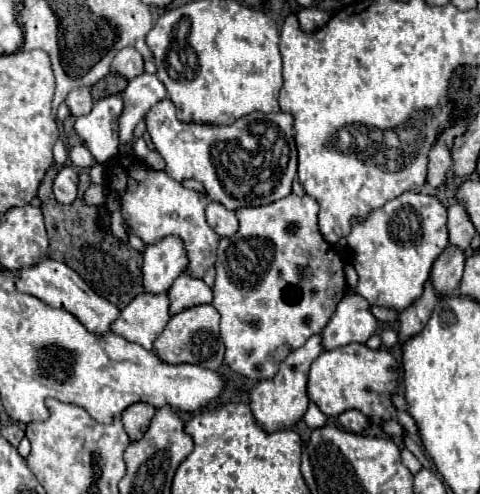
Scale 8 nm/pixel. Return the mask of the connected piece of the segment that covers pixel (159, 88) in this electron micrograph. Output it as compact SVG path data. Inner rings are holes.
M141 74L137 78L133 78L125 92L123 92L123 100L125 100L125 112L119 120L119 138L121 142L133 144L133 128L137 122L141 122L147 114L147 110L157 104L159 100L163 100L167 96L165 86L157 80L155 74Z

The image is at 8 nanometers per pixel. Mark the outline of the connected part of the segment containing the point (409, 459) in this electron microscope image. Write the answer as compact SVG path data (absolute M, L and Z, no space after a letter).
M403 450L403 452L401 452L401 458L403 458L403 464L409 468L411 474L417 474L417 472L423 468L421 462L415 458L415 454L409 452L409 450Z

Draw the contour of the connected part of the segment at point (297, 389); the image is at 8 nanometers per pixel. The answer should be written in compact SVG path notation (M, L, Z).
M313 334L301 348L293 350L279 366L279 372L275 374L275 378L269 380L261 380L251 388L251 396L249 396L249 406L251 412L255 416L255 420L261 424L263 430L273 432L279 428L287 428L293 426L297 420L301 420L301 416L307 410L309 404L309 396L307 396L307 374L309 374L309 366L311 362L323 352L323 342L321 342L321 334Z

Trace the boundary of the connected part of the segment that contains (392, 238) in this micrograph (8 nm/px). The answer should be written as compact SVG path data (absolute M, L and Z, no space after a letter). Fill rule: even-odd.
M405 192L389 200L383 208L373 210L365 222L353 220L353 230L347 236L347 244L353 250L353 266L359 276L359 284L355 292L361 294L365 300L369 300L369 304L405 310L423 292L423 282L429 278L435 258L445 250L447 236L449 236L447 234L447 210L431 194Z

